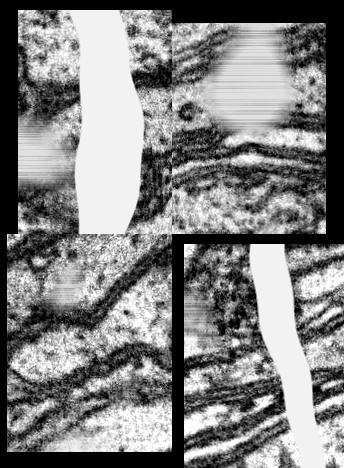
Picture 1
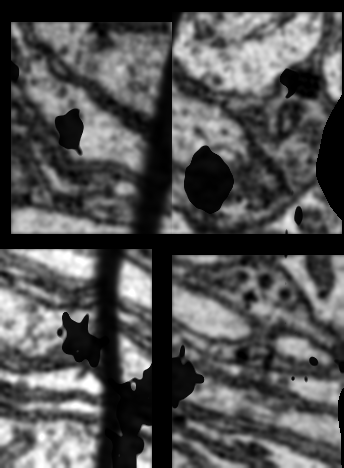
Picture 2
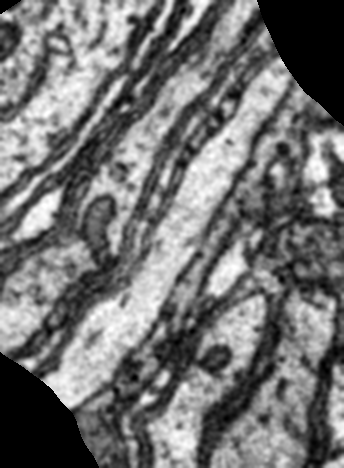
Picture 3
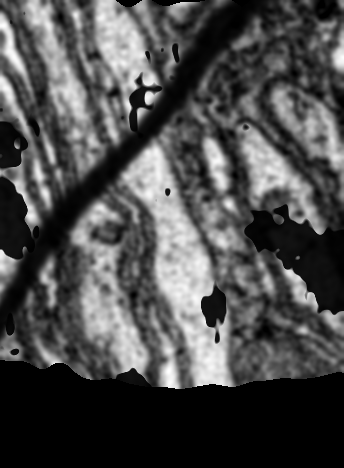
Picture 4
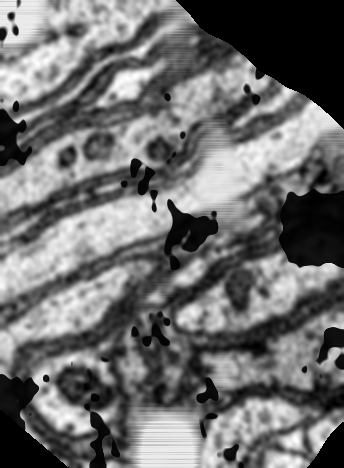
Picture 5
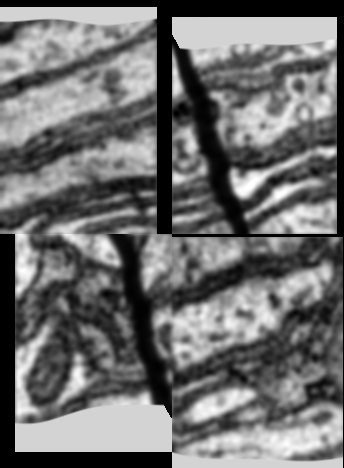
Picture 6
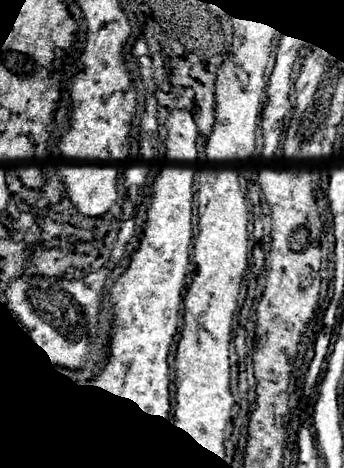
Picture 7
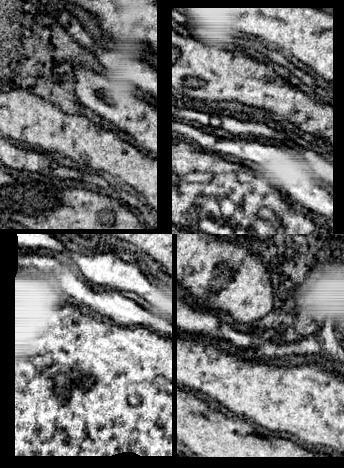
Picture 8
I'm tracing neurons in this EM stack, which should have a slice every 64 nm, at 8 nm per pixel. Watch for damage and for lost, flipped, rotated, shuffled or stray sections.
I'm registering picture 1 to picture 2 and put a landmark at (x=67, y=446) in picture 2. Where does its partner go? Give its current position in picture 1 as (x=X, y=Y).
(x=261, y=197)

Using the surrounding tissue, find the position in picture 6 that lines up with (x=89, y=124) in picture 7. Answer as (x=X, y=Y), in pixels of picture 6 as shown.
(x=206, y=306)

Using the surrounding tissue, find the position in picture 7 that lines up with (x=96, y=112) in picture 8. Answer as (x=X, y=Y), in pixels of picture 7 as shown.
(x=194, y=140)

